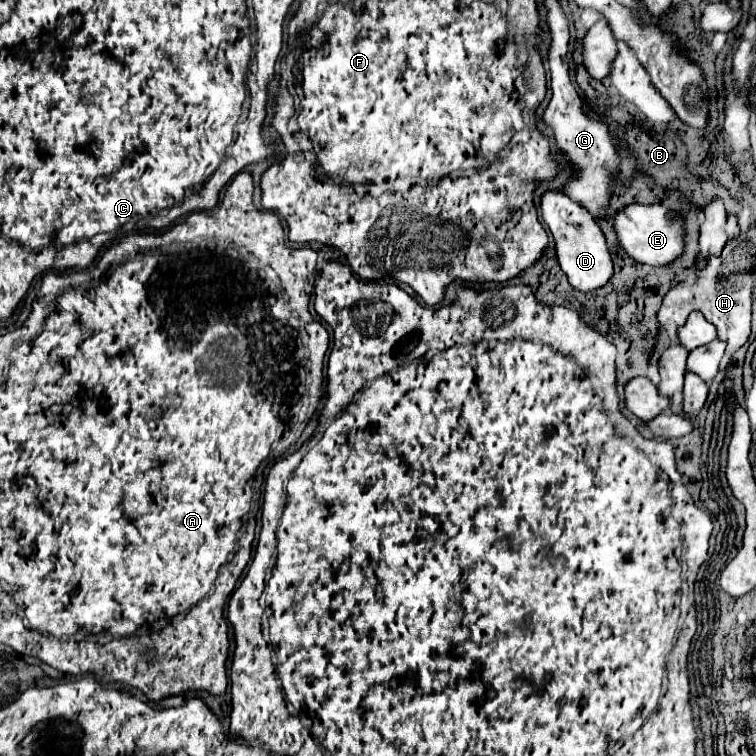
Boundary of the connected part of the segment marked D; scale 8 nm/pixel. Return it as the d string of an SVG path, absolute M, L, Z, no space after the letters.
M548 190L542 194L540 210L544 222L548 224L554 236L556 258L560 262L560 268L568 276L570 284L580 292L592 292L604 286L612 276L612 258L604 234L596 220L592 220L592 216L588 214L588 210L558 190Z

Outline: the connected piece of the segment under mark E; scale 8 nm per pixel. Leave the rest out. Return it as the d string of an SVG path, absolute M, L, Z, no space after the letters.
M628 204L622 210L618 210L612 220L620 248L636 262L644 262L650 266L664 266L674 262L684 250L684 240L682 240L684 228L680 220L674 216L672 210L660 204L652 204L652 206Z

